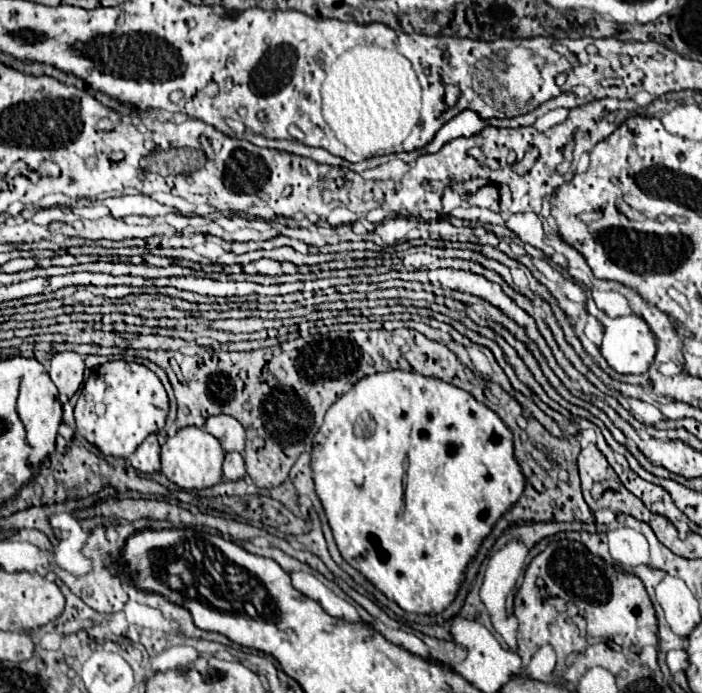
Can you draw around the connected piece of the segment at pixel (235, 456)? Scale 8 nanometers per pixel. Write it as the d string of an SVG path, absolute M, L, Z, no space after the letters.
M226 453L224 459L224 477L228 481L238 481L246 475L246 467L244 467L244 459L240 453Z

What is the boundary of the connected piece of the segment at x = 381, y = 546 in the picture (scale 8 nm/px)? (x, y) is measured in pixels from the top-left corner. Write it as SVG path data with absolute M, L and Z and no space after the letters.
M386 371L364 377L326 411L324 423L314 437L312 471L316 493L322 501L328 523L334 531L338 551L342 553L344 561L358 569L376 589L380 589L390 601L396 601L404 611L422 615L438 615L456 599L456 593L466 577L466 569L476 557L482 541L490 535L498 519L518 503L526 485L526 479L514 457L514 437L492 409L478 403L470 393L450 383L444 383L436 377L414 375L408 371Z

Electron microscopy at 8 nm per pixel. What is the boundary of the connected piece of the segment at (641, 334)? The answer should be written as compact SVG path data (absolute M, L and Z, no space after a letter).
M586 297L586 301L584 301L584 305L586 305L588 315L596 317L596 319L602 323L602 327L604 327L604 337L602 337L602 343L600 343L600 353L602 353L602 357L608 361L608 365L610 365L616 373L620 373L620 375L628 375L628 373L638 375L638 373L648 371L648 367L652 365L654 355L656 355L656 339L654 339L650 327L644 323L644 319L640 319L640 317L636 317L636 315L612 319L612 317L608 317L606 313L602 313L602 311L594 305L594 301L590 301L588 297Z

